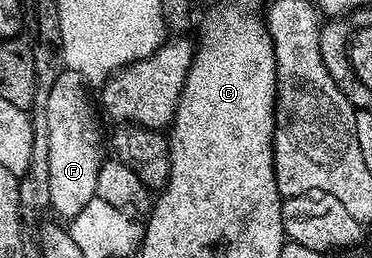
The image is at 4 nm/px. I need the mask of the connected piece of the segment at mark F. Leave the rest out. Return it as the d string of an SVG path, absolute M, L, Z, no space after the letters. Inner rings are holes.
M63 68L56 84L44 95L44 113L48 124L48 192L51 211L73 216L84 212L96 196L96 180L104 161L102 126L98 123L96 102L86 91L82 70Z

